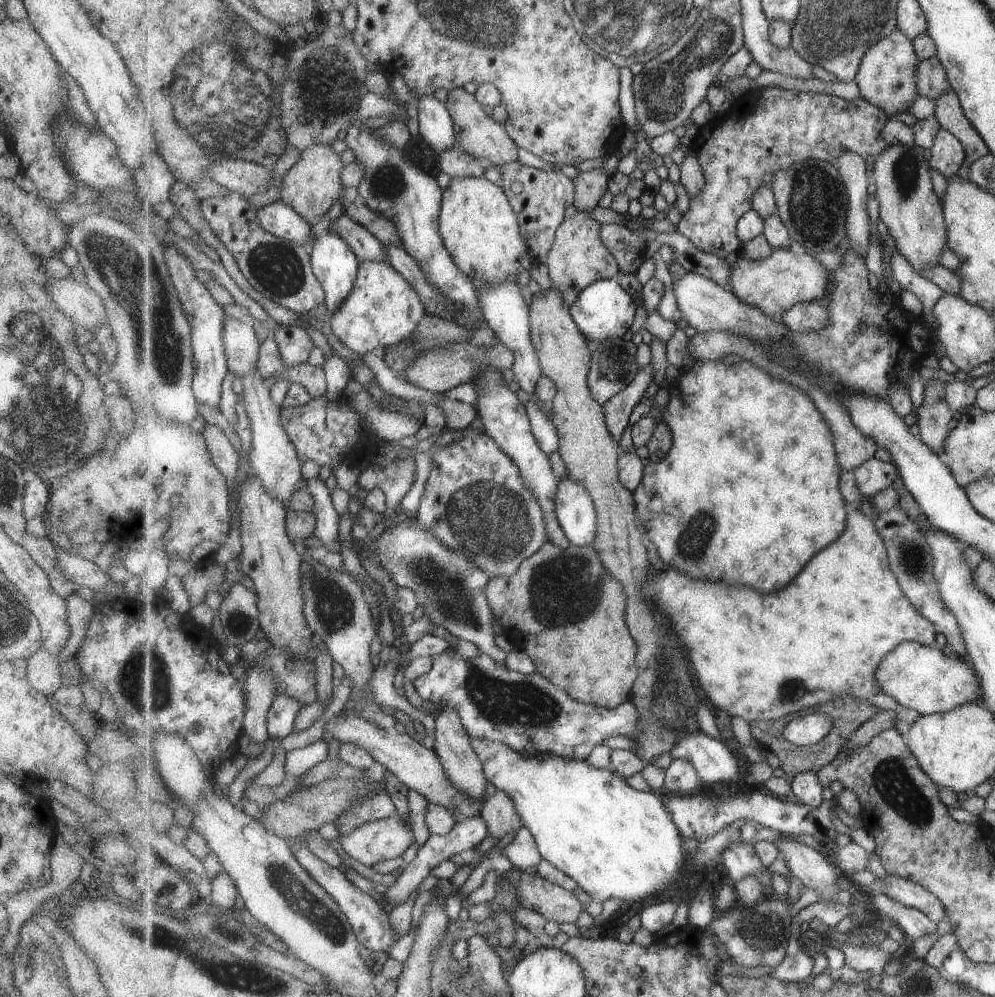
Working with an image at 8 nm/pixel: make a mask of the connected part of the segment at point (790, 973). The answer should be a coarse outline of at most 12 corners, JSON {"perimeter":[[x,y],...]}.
{"perimeter":[[793,916],[791,942],[783,962],[768,975],[784,981],[803,981],[815,962],[797,942],[800,924]]}

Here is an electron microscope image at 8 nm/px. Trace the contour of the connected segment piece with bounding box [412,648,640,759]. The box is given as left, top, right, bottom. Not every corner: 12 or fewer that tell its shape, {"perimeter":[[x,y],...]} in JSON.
{"perimeter":[[446,648],[412,684],[472,739],[585,759],[640,736],[628,699],[567,697],[539,673]]}

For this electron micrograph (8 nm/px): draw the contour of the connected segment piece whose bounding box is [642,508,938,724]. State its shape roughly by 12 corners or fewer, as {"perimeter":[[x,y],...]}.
{"perimeter":[[876,520],[787,588],[687,576],[655,553],[712,708],[778,720],[938,628],[893,574]]}

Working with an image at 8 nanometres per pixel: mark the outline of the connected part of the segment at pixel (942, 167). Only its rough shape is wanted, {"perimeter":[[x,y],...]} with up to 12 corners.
{"perimeter":[[943,128],[931,167],[947,179],[961,170],[965,149]]}

